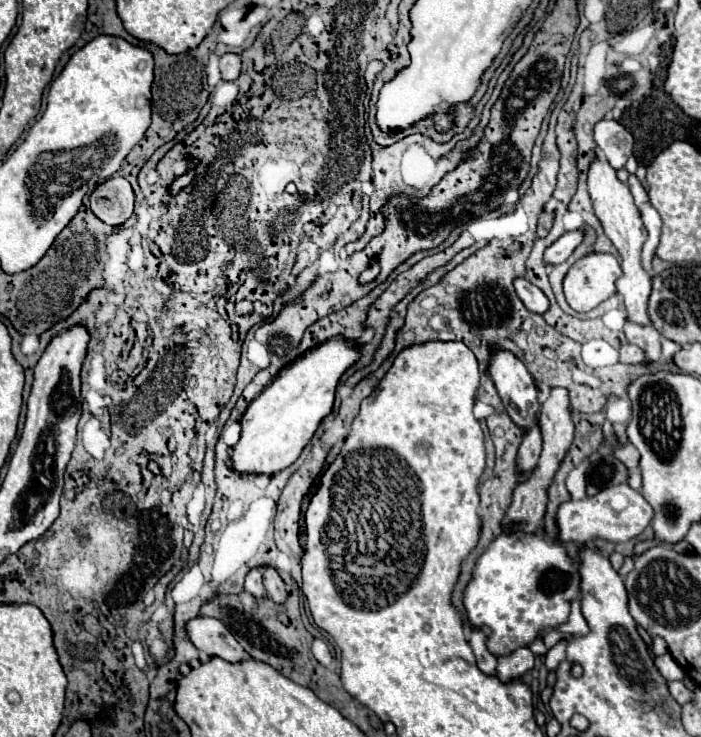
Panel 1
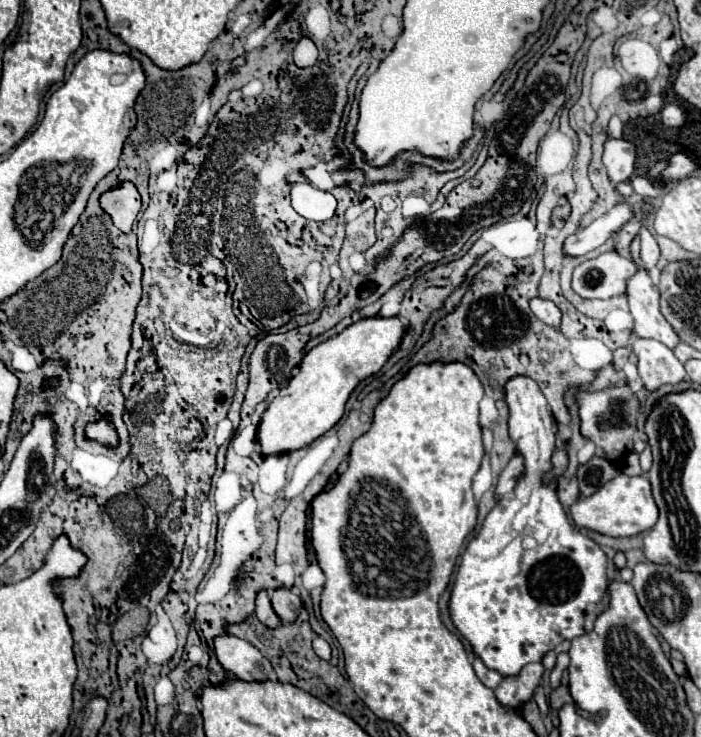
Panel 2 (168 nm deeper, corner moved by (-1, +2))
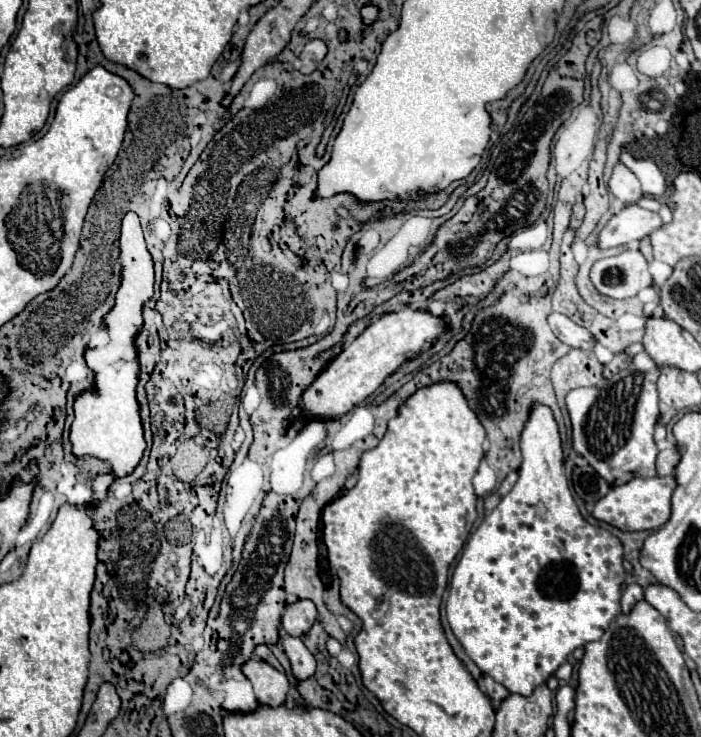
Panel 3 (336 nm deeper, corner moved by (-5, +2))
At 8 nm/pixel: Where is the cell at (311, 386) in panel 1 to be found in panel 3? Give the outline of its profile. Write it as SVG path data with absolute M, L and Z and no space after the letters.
M405 307L381 315L371 323L347 349L343 349L335 361L317 377L317 381L303 393L301 417L311 415L317 419L339 419L349 413L355 405L365 401L391 373L399 369L401 363L417 357L423 351L423 345L435 341L449 331L449 325L443 317L435 317L427 311L415 311Z

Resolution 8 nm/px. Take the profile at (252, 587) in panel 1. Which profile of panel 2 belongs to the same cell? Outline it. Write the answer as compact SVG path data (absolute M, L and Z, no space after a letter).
M259 589L257 591L257 597L255 597L255 613L259 617L259 621L267 627L277 627L281 623L281 619L277 617L277 613L273 611L271 607L271 601L269 601L269 593L267 589Z

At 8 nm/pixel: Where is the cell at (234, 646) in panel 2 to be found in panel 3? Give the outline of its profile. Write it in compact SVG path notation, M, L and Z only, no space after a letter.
M253 659L243 665L243 673L249 677L259 703L269 707L279 707L285 703L289 691L289 679L285 673L277 671L269 663L257 663Z

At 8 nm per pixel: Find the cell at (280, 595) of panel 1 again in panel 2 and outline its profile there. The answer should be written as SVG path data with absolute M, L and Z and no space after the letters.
M285 587L273 589L269 593L269 597L271 597L271 605L273 605L275 613L281 617L281 621L293 621L293 617L297 617L297 613L303 605L301 599L291 589L285 589Z

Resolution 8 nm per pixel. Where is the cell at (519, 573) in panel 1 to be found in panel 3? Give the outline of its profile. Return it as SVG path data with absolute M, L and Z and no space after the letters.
M535 405L535 409L531 411L529 421L525 423L525 429L521 435L521 453L523 453L523 463L521 463L519 479L517 479L515 487L501 499L501 503L483 519L483 523L477 527L477 531L469 537L469 541L463 549L463 555L455 565L455 571L451 577L451 587L449 587L449 599L445 603L445 613L447 613L447 621L451 625L453 635L459 639L459 643L463 645L465 653L473 659L473 663L483 673L491 675L497 683L507 687L509 693L529 697L537 687L545 685L551 675L555 675L559 665L565 663L567 657L575 649L583 647L585 643L601 639L601 635L605 633L609 623L621 613L621 585L627 581L627 575L623 569L623 543L611 531L587 523L581 517L577 503L573 501L567 477L563 473L563 451L561 451L559 429L553 419L553 413L549 413L549 409L545 409L545 405Z

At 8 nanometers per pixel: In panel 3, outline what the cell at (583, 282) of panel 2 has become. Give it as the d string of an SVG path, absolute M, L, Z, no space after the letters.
M625 251L597 261L591 269L591 281L603 295L613 299L633 297L653 283L641 251Z

